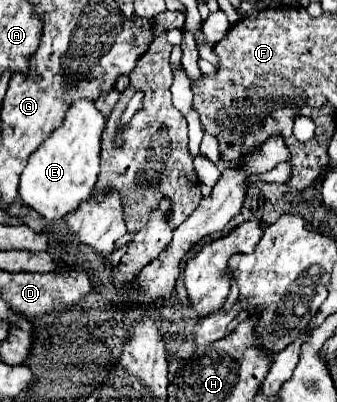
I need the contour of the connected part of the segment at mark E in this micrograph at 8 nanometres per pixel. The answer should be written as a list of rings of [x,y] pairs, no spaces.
[[[76,101],[62,123],[28,159],[28,165],[20,173],[18,195],[22,205],[34,209],[48,221],[62,219],[74,213],[84,201],[90,199],[90,191],[98,179],[100,171],[100,135],[104,131],[106,119],[94,107],[92,101]]]

